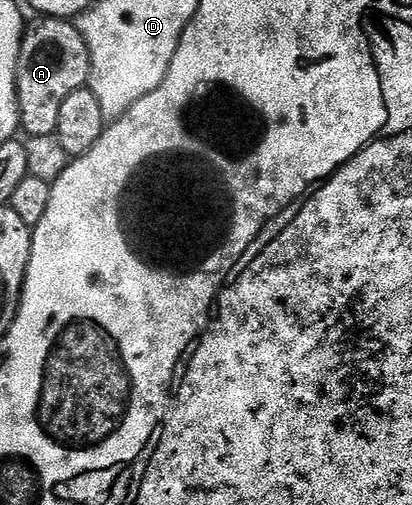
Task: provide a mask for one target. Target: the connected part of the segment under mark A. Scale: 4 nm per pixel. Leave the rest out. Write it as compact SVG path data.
M40 18L37 21L37 24L27 25L18 54L18 70L16 71L20 128L25 137L53 135L58 126L58 114L62 111L62 102L66 102L66 97L74 94L74 90L85 87L90 74L88 47L75 23L64 18Z

